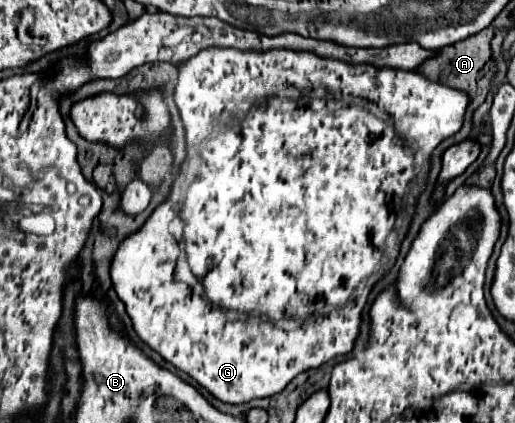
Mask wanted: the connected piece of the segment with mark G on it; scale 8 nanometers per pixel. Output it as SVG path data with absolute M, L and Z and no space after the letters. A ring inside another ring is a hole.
M212 47L188 59L186 65L180 65L174 101L186 127L186 161L171 186L168 201L150 215L140 231L126 237L126 243L120 243L110 267L114 289L118 289L118 297L126 305L140 339L160 353L164 361L196 379L216 399L224 403L246 403L276 395L298 373L352 351L360 327L360 313L370 293L370 277L374 285L390 267L390 263L376 265L380 263L382 243L396 221L392 197L406 193L408 183L414 179L414 157L418 153L428 157L440 141L462 127L468 95L440 83L430 83L416 71L350 65L320 59L306 51L256 53ZM288 87L304 93L324 87L328 95L300 101L298 105L276 99L278 91ZM346 97L360 97L366 103L360 107L348 105ZM230 101L252 103L252 111L238 127L226 125L224 119L220 119L220 113ZM372 107L378 107L390 117L398 139L386 125L386 119L382 119L380 113L376 115ZM180 203L182 219L186 221L184 239L188 265L194 275L276 275L274 295L250 295L250 309L246 309L246 297L242 299L242 295L238 295L236 299L238 311L248 311L256 317L268 315L264 333L246 335L248 341L230 341L232 325L228 319L222 319L222 311L226 313L228 309L222 301L216 305L214 301L192 295L190 287L186 287L186 291L174 287L174 261L180 251L174 235L168 233L168 225L174 217L180 217ZM326 305L334 307L328 315L324 315L322 309ZM272 319L298 319L300 325L284 331L284 327L278 327Z

